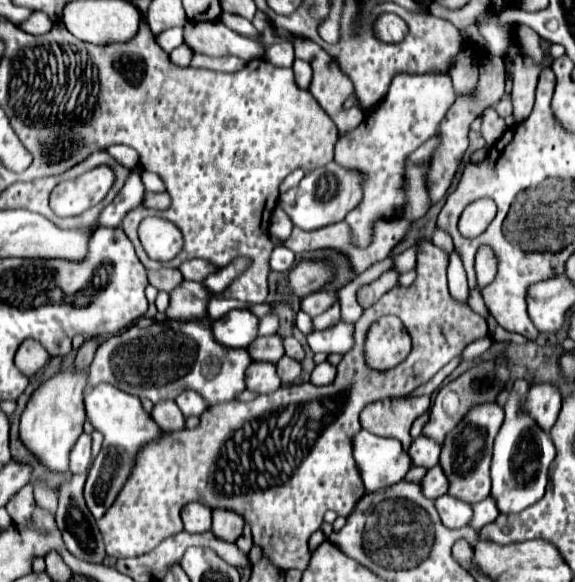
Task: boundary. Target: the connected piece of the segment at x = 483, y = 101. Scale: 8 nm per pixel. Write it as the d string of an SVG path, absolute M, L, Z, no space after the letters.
M486 54L480 60L480 78L478 78L476 88L470 94L458 96L456 102L452 104L452 108L448 110L446 118L442 120L442 126L438 130L438 134L442 136L442 146L436 150L434 160L432 160L432 166L430 166L430 172L428 172L428 186L430 186L432 205L440 201L448 192L448 188L450 188L456 172L458 172L458 166L462 162L462 156L464 156L464 152L468 148L468 130L470 130L470 124L486 108L498 104L498 100L504 94L504 80L506 80L506 70L504 70L502 58L500 56L494 56L494 54Z

